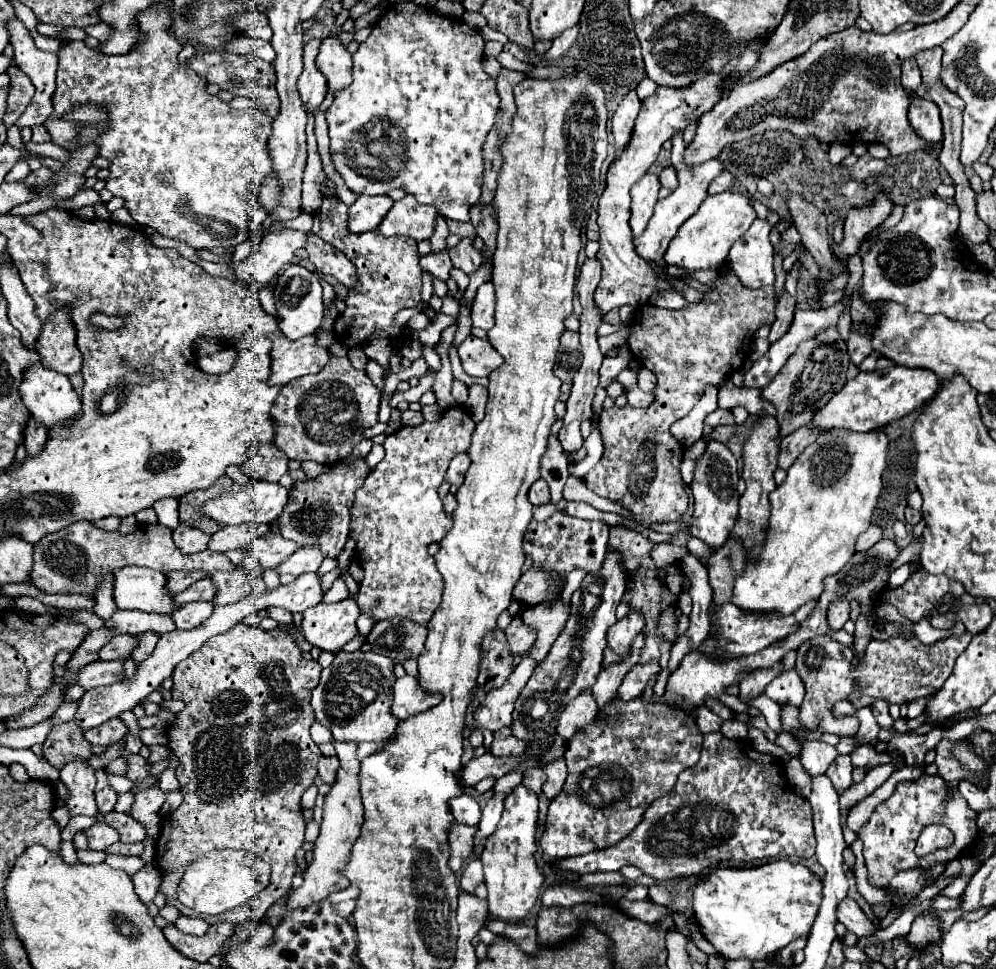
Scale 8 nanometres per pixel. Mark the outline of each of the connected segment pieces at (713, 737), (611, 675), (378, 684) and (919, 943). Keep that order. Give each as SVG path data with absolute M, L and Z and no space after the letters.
M709 733L705 735L701 759L693 767L681 771L675 787L645 811L641 823L625 839L621 839L621 843L587 855L563 859L555 869L559 875L587 875L597 871L619 871L623 865L637 865L645 875L665 881L699 875L723 859L747 863L781 855L809 859L815 855L813 809L805 797L783 787L783 775L779 767L781 765L775 757L759 753L749 741L727 739L721 733Z
M643 633L635 639L633 647L631 647L631 655L627 659L623 659L621 663L609 667L609 669L603 669L601 675L597 677L597 683L593 685L593 697L599 705L599 709L603 709L609 701L613 701L613 697L617 695L617 687L621 685L625 673L639 663L639 651L643 647Z
M375 651L337 653L333 663L321 671L321 681L313 689L311 707L317 721L333 731L341 743L383 743L393 735L397 719L391 715L391 687L395 683L393 661Z
M923 915L923 917L917 917L913 921L913 927L911 927L911 933L907 935L909 943L913 947L927 947L927 945L933 945L937 939L941 937L941 927L939 927L939 921L933 919L931 915Z

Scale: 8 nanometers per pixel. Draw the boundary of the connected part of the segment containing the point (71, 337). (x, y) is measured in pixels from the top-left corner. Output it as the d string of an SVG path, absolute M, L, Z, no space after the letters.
M61 309L47 319L41 335L37 337L35 351L39 353L45 369L53 369L67 377L81 371L83 359L75 345L75 327L71 323L69 309Z

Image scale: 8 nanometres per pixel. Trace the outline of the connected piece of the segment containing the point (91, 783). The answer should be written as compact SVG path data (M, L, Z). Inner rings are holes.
M75 759L73 763L67 763L61 769L61 781L69 789L69 799L65 803L65 807L69 809L69 817L99 815L99 809L95 803L95 775L85 761Z

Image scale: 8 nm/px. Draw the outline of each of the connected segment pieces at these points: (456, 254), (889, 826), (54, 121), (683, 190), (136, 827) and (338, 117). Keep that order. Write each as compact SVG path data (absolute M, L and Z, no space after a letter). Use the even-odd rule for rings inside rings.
M475 235L461 237L461 241L453 249L449 249L449 257L451 257L453 265L459 267L461 271L465 271L467 275L471 275L475 269L479 269L481 261L483 261L481 251L475 249L473 241L475 241Z
M921 775L915 781L903 781L897 783L895 793L879 803L869 819L867 825L861 827L861 831L857 833L863 841L863 857L865 857L865 865L869 871L869 883L873 887L889 887L889 879L893 879L893 875L897 875L899 871L907 871L907 869L917 869L917 867L931 867L933 863L947 863L945 853L955 853L955 857L961 857L961 853L967 849L975 849L979 845L979 827L977 827L977 811L973 811L967 801L961 797L961 793L957 791L957 795L953 795L953 799L945 799L945 791L949 787L945 787L945 781L939 775ZM933 823L941 823L945 827L949 827L955 835L955 843L951 845L951 849L943 849L939 853L933 853L929 857L917 857L913 853L913 847L917 843L919 833L923 831L923 827L933 825Z
M171 1L139 15L145 39L127 55L109 57L89 49L83 41L71 41L61 47L57 89L53 95L55 111L45 121L45 127L55 145L69 149L75 139L75 125L65 121L63 113L67 113L71 105L87 101L105 105L109 109L109 129L97 139L97 145L101 147L99 155L111 159L105 189L125 199L125 207L137 223L153 227L165 237L179 239L193 249L213 249L217 245L231 249L245 237L245 223L249 219L247 195L251 193L251 185L259 185L273 169L267 147L271 117L261 113L257 107L249 107L245 111L231 109L229 103L205 93L207 83L203 77L177 63L177 55L183 45L167 33L169 7Z
M677 131L677 135L673 135L671 139L673 147L671 147L671 165L675 167L677 171L677 177L679 177L679 187L667 197L667 199L661 199L655 207L655 213L653 217L649 219L649 225L645 229L645 233L641 237L635 237L635 249L637 253L645 259L645 261L657 261L661 267L665 267L665 261L663 261L663 253L669 245L669 241L673 239L673 235L677 233L677 229L699 209L701 201L709 195L709 185L715 177L719 177L723 171L725 171L725 163L721 159L709 159L697 167L687 167L683 161L681 161L681 155L683 155L683 133Z
M111 811L103 817L105 817L105 823L109 823L109 825L113 825L113 829L117 829L123 843L137 843L137 841L143 841L147 837L143 825L137 823L135 819L131 819L129 815L125 815L125 813Z
M411 1L405 3L395 3L393 7L389 7L389 11L383 15L381 21L377 21L377 25L373 25L371 35L367 37L367 41L363 41L357 49L357 53L353 55L353 83L345 89L341 89L335 95L335 101L331 103L331 107L325 111L327 117L327 125L329 125L329 137L331 137L331 159L335 169L341 173L341 177L345 179L347 187L357 193L357 195L385 195L393 189L405 189L407 193L415 195L419 203L427 203L427 205L435 205L439 209L439 213L443 217L455 219L455 221L469 221L469 209L473 203L479 201L481 197L481 185L483 185L483 145L485 139L495 123L495 117L499 113L499 95L495 91L495 81L487 77L487 73L483 71L483 47L485 47L485 39L481 37L481 33L473 27L469 27L467 23L463 23L461 19L449 19L439 15L433 9L415 5ZM369 135L385 135L379 141L371 141Z

